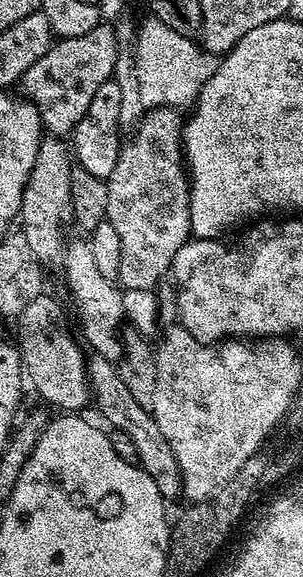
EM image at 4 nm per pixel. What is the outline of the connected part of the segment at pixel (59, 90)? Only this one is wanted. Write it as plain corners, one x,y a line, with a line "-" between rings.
101,24
86,35
61,38
53,41
52,47
42,60
30,64
18,83
23,97
38,108
44,129
52,136
68,136
86,116
94,92
113,77
117,53
116,32
111,25

